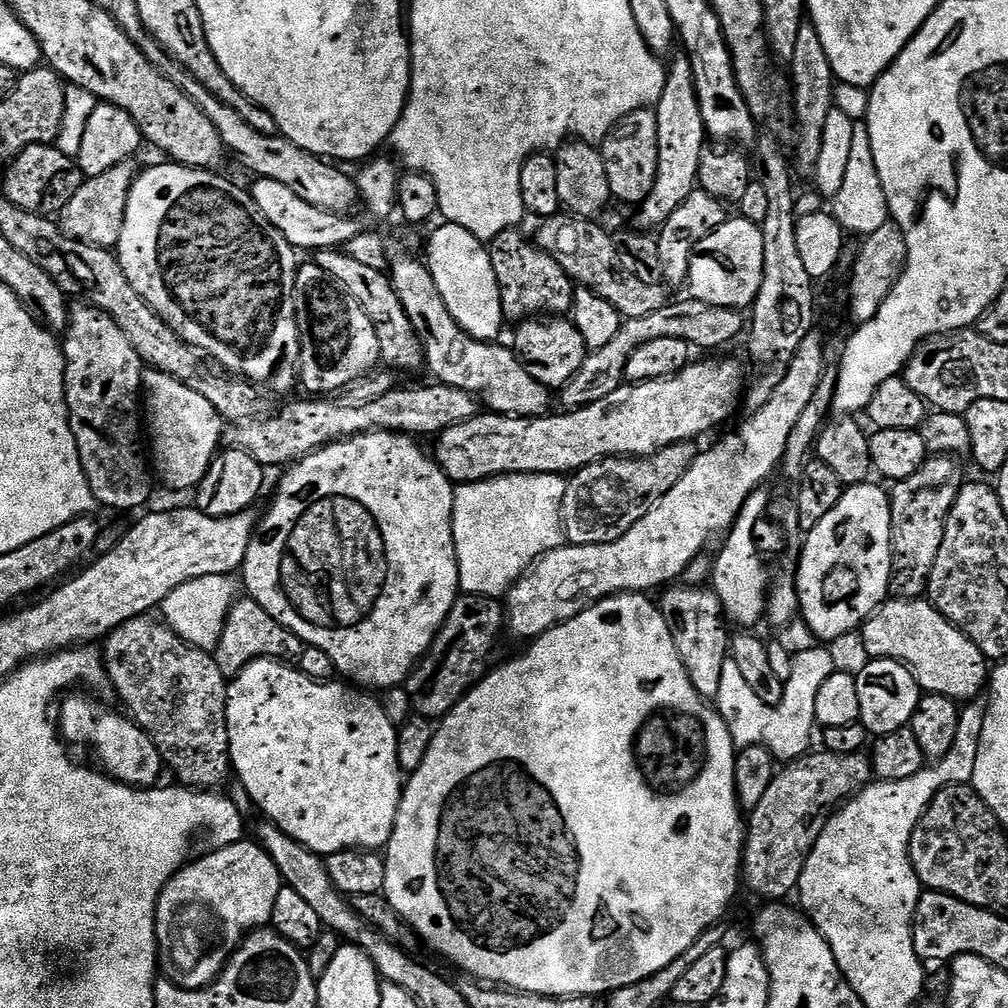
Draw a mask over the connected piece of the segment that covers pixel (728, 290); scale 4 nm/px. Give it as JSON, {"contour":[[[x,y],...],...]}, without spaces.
{"contour":[[[730,218],[715,230],[690,254],[690,270],[686,285],[691,299],[710,302],[710,306],[726,306],[737,310],[751,309],[762,286],[762,234],[760,226],[743,218]]]}

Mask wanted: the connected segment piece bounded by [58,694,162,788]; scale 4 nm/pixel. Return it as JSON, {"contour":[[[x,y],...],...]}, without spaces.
{"contour":[[[76,694],[65,695],[58,704],[59,735],[69,745],[89,744],[96,755],[95,763],[118,783],[129,784],[131,788],[153,787],[159,781],[156,779],[160,776],[160,768],[162,772],[162,761],[151,738],[127,715],[107,712],[98,701],[88,696],[72,695]]]}

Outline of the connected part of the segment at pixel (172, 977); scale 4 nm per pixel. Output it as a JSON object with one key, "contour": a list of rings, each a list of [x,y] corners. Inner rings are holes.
{"contour":[[[245,838],[225,848],[207,853],[201,860],[193,859],[175,872],[168,885],[160,891],[156,903],[156,955],[163,979],[180,988],[207,988],[220,976],[232,953],[245,936],[263,928],[272,919],[274,898],[278,898],[282,881],[278,866],[266,849],[255,839]]]}

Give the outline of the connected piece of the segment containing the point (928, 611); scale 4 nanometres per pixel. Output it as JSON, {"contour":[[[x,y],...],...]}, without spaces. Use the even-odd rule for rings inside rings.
{"contour":[[[889,599],[876,609],[875,614],[862,625],[862,635],[866,650],[872,658],[878,660],[896,660],[912,672],[921,693],[933,696],[945,696],[957,702],[975,700],[985,691],[990,679],[990,664],[985,660],[982,650],[953,626],[946,617],[927,599],[894,600]]]}

